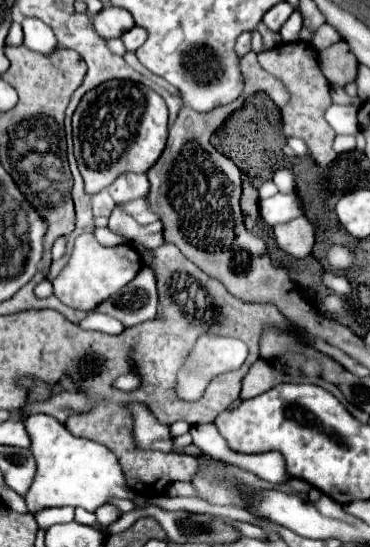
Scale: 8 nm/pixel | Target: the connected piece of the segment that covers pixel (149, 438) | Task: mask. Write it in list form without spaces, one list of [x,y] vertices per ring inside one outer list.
[[[141,403],[125,405],[133,419],[133,439],[143,451],[169,451],[173,439],[169,437],[169,427],[159,423],[151,411]]]

